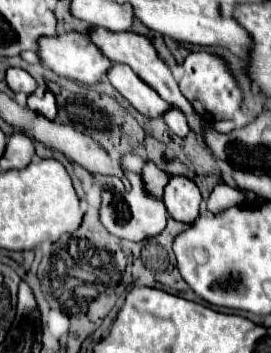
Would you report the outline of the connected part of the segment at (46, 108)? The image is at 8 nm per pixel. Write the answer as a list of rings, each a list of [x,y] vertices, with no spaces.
[[[44,93],[44,97],[30,95],[26,105],[30,111],[34,111],[46,119],[56,119],[56,103],[54,103],[54,95],[50,95],[50,93]]]

